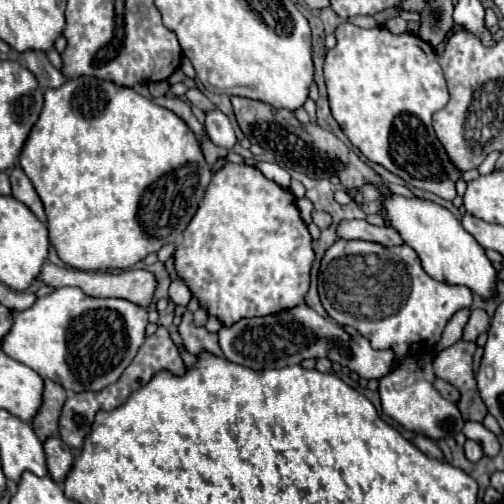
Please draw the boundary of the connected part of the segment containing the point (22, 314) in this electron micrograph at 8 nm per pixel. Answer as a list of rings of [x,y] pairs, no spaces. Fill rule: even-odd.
[[[63,287],[63,289],[55,289],[53,293],[45,295],[45,297],[39,297],[29,309],[25,311],[19,311],[13,315],[13,327],[9,329],[9,333],[3,337],[1,341],[1,349],[15,361],[31,367],[33,371],[37,371],[41,377],[47,377],[59,385],[63,385],[65,391],[73,391],[73,393],[81,393],[81,391],[101,391],[103,387],[115,383],[123,371],[129,367],[129,363],[133,361],[135,353],[139,351],[139,347],[143,345],[145,341],[145,327],[147,327],[147,311],[135,303],[129,303],[129,301],[123,301],[123,299],[93,299],[93,297],[87,297],[81,289],[75,289],[75,287]]]

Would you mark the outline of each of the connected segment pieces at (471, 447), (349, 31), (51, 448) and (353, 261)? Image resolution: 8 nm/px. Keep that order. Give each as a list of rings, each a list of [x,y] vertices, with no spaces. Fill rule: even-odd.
[[[467,439],[467,441],[465,441],[465,457],[467,457],[469,461],[479,461],[479,459],[483,457],[483,451],[481,451],[481,447],[479,447],[475,441]]]
[[[341,23],[335,29],[337,45],[325,57],[325,83],[333,119],[347,139],[373,163],[401,177],[411,187],[453,201],[461,171],[451,165],[439,143],[431,117],[449,101],[443,71],[435,51],[417,35],[395,35],[383,27],[361,29]]]
[[[57,433],[47,437],[47,441],[43,443],[43,449],[47,455],[47,469],[49,469],[51,479],[61,483],[73,465],[73,459],[75,459],[73,451],[61,441],[61,437]]]
[[[337,239],[321,259],[319,297],[329,317],[333,317],[339,325],[355,327],[363,337],[371,341],[373,349],[391,349],[397,355],[425,355],[429,353],[429,343],[431,351],[435,349],[453,313],[463,307],[471,307],[473,293],[467,287],[441,283],[429,277],[423,271],[417,253],[409,245],[383,247],[369,241]]]

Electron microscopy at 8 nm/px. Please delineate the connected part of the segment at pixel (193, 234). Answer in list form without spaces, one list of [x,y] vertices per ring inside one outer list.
[[[225,163],[225,167],[213,175],[195,217],[177,245],[175,269],[189,285],[191,293],[199,297],[201,307],[205,307],[209,315],[217,315],[223,325],[231,325],[241,317],[279,313],[303,301],[309,289],[311,263],[315,259],[311,243],[307,225],[301,221],[295,197],[289,189],[263,177],[257,167]]]

